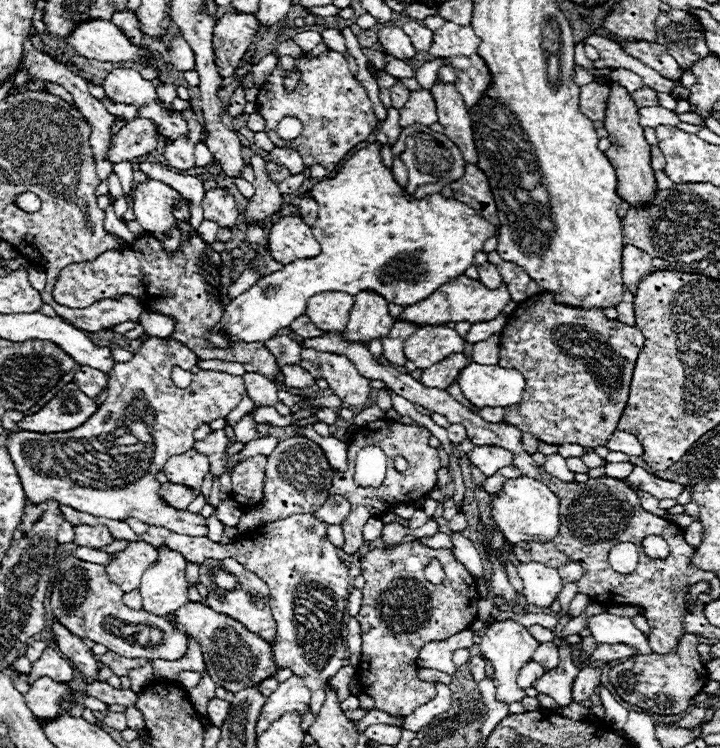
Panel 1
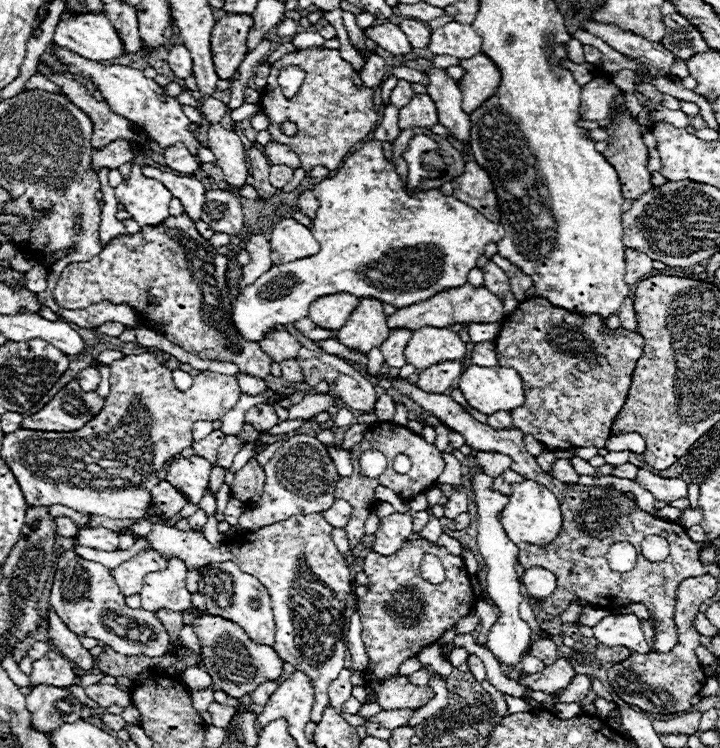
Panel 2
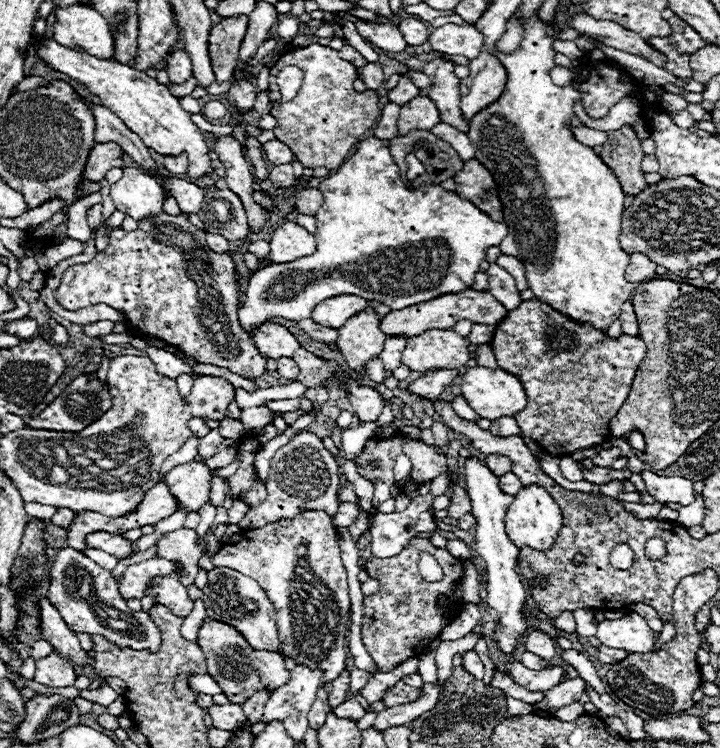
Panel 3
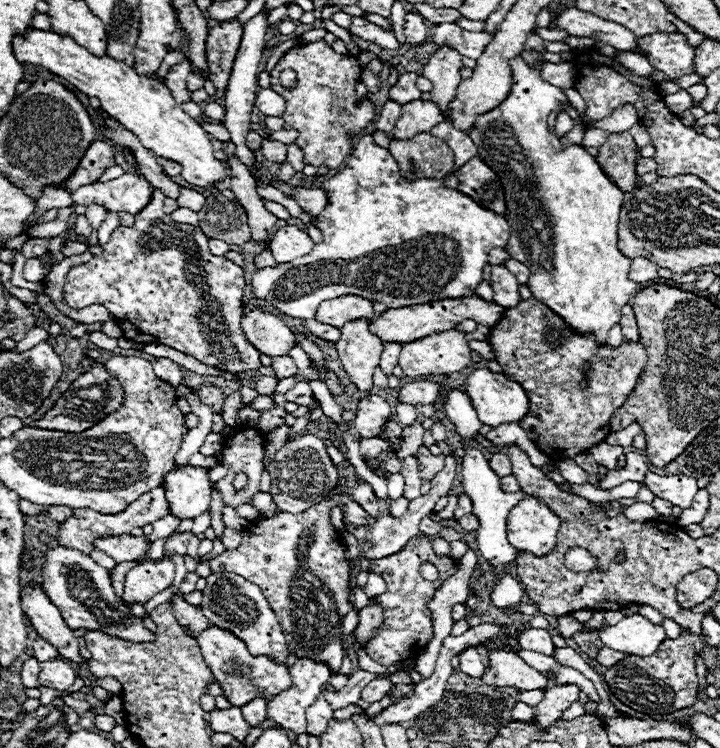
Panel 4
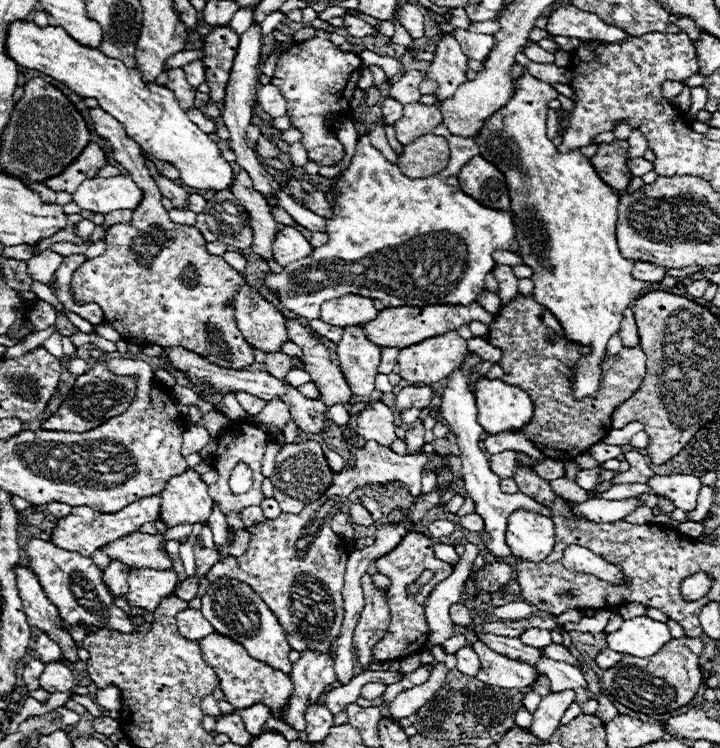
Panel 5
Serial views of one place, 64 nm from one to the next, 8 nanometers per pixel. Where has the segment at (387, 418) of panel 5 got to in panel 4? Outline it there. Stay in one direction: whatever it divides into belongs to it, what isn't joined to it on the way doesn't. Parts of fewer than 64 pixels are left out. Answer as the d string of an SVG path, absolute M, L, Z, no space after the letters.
M366 394L358 400L354 426L362 438L378 436L380 428L386 424L386 418L390 414L392 414L392 408L384 398L376 394Z

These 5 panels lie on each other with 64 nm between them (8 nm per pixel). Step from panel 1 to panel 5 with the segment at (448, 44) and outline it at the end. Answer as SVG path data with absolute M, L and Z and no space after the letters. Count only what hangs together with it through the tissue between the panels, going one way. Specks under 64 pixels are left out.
M454 28L450 32L444 32L456 38L456 42L460 44L462 52L478 62L484 62L484 58L490 54L492 50L492 36L490 34L474 34L470 30L462 30L462 28Z

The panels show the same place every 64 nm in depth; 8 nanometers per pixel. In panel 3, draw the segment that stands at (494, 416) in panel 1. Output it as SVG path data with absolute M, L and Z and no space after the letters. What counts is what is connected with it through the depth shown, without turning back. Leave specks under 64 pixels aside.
M500 416L498 420L492 420L490 430L492 430L492 434L502 434L502 436L506 436L506 434L520 434L518 424L516 424L516 420L512 416Z

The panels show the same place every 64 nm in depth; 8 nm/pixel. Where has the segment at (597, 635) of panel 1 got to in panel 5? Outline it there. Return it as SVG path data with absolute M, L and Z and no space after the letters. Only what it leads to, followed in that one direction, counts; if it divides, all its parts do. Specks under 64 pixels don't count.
M636 616L624 620L616 632L606 634L606 642L610 650L638 658L648 658L656 654L670 640L672 636L668 626L648 616Z

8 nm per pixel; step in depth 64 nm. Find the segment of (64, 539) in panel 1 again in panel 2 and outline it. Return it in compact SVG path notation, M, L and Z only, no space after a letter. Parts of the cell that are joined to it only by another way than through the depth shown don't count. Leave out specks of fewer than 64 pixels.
M66 516L56 518L56 528L58 528L58 534L64 538L74 538L74 534L76 534L76 524Z

